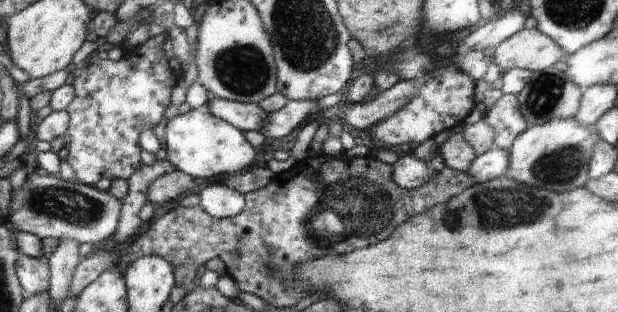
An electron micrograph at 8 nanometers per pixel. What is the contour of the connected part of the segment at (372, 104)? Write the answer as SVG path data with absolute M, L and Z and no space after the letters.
M399 80L392 88L379 91L364 102L352 104L345 112L343 122L353 125L355 129L370 130L397 113L414 96L415 91L413 80Z

